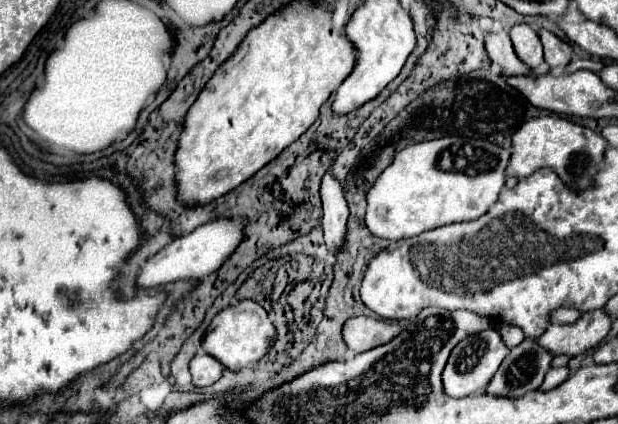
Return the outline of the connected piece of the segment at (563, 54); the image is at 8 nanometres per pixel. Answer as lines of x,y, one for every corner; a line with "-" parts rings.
539,30
543,48
545,48
545,62
555,68
555,66
567,66
573,56
573,48
569,42
557,38
549,30

